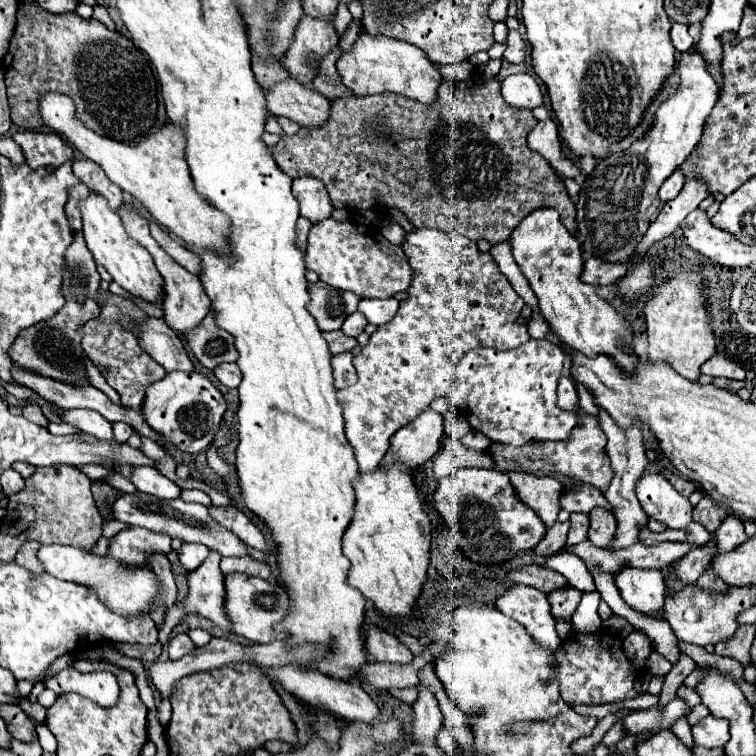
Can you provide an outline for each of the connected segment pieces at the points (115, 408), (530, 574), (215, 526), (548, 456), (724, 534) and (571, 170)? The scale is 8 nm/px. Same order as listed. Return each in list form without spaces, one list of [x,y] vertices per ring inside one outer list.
[[[15,365],[11,367],[11,375],[13,375],[15,383],[19,383],[19,385],[23,385],[23,387],[31,389],[31,391],[35,391],[37,395],[41,395],[43,399],[51,401],[53,405],[57,405],[57,407],[61,407],[61,409],[77,409],[77,407],[83,407],[83,409],[93,409],[93,411],[99,411],[99,413],[101,413],[107,421],[111,421],[111,423],[115,423],[115,421],[125,421],[125,423],[133,425],[135,429],[139,429],[139,433],[141,433],[141,435],[151,437],[151,439],[153,439],[153,441],[157,441],[157,443],[161,441],[161,437],[159,437],[157,433],[153,433],[153,431],[149,429],[149,425],[145,425],[145,421],[143,421],[143,417],[141,417],[141,413],[139,413],[139,411],[135,411],[135,409],[127,409],[127,407],[119,407],[119,405],[111,403],[111,401],[107,399],[107,395],[105,395],[105,393],[101,393],[99,389],[95,389],[95,387],[91,387],[91,385],[71,387],[71,385],[65,385],[65,383],[51,381],[51,379],[47,379],[47,377],[35,375],[35,373],[31,373],[31,371],[19,369],[19,367],[15,367]]]
[[[527,565],[519,571],[511,571],[509,581],[533,585],[535,589],[541,589],[543,593],[551,593],[553,589],[565,589],[565,585],[569,585],[561,573],[549,567],[537,567],[537,565]]]
[[[139,491],[137,493],[123,493],[117,497],[117,501],[113,505],[113,513],[115,513],[115,519],[119,519],[123,523],[145,527],[151,531],[165,531],[171,537],[179,537],[181,541],[187,541],[187,543],[207,545],[209,549],[219,551],[223,557],[247,555],[247,545],[237,535],[233,535],[231,531],[227,531],[219,523],[215,523],[209,517],[207,507],[203,507],[199,503],[185,503],[181,497],[165,501],[165,499],[157,499],[153,495],[139,493]]]
[[[575,407],[575,413],[579,413],[577,429],[565,439],[565,441],[537,441],[537,445],[523,445],[523,447],[511,447],[501,443],[491,443],[487,453],[495,463],[495,469],[501,473],[509,471],[523,471],[537,477],[555,477],[563,489],[569,485],[593,485],[599,491],[605,493],[613,479],[613,469],[609,465],[609,457],[605,453],[605,433],[597,425],[597,417],[589,417],[589,413],[581,411],[581,407]]]
[[[729,515],[721,527],[715,531],[715,537],[717,537],[717,549],[719,551],[731,551],[733,547],[739,547],[741,543],[745,543],[749,537],[745,535],[743,531],[743,521]]]
[[[551,119],[537,121],[537,125],[531,129],[531,133],[527,137],[527,145],[529,145],[529,149],[541,153],[541,157],[545,157],[549,161],[549,165],[553,169],[561,171],[565,177],[579,175],[579,169],[563,155],[559,131]]]

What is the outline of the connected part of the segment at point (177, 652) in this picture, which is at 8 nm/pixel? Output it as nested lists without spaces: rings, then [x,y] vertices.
[[[185,633],[175,635],[169,643],[169,659],[179,659],[191,651],[195,651],[195,645],[191,643],[191,639]]]

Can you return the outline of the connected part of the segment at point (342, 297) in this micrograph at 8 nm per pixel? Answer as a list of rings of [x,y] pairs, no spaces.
[[[323,281],[307,283],[307,289],[309,289],[309,297],[311,297],[307,311],[317,321],[317,327],[321,331],[341,329],[345,317],[351,315],[357,309],[357,303],[361,301],[361,297],[357,297],[357,293],[333,289],[333,287],[325,285]]]

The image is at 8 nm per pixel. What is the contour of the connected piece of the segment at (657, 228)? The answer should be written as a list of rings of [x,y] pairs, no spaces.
[[[695,175],[689,177],[687,183],[685,183],[685,187],[681,189],[681,193],[679,193],[673,201],[667,201],[667,203],[661,207],[657,219],[649,225],[649,231],[645,233],[643,241],[639,243],[637,253],[643,255],[653,243],[657,243],[657,241],[669,237],[669,235],[681,225],[681,221],[683,221],[693,209],[699,207],[699,203],[701,203],[705,197],[709,197],[707,183],[705,183],[701,177],[695,177]]]

